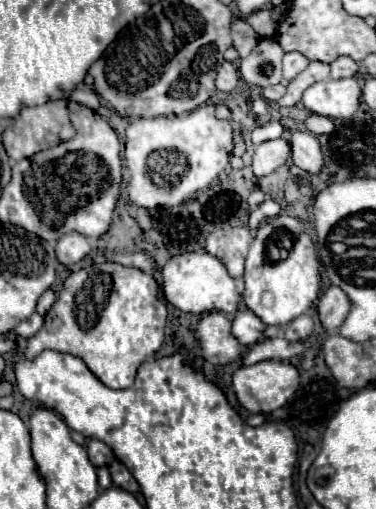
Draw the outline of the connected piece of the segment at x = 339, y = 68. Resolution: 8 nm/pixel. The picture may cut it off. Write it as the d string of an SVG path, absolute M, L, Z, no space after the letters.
M338 57L336 61L330 63L330 67L332 67L332 73L330 73L330 75L332 75L334 79L354 77L356 71L358 71L358 63L356 63L354 59L350 59L350 57Z

